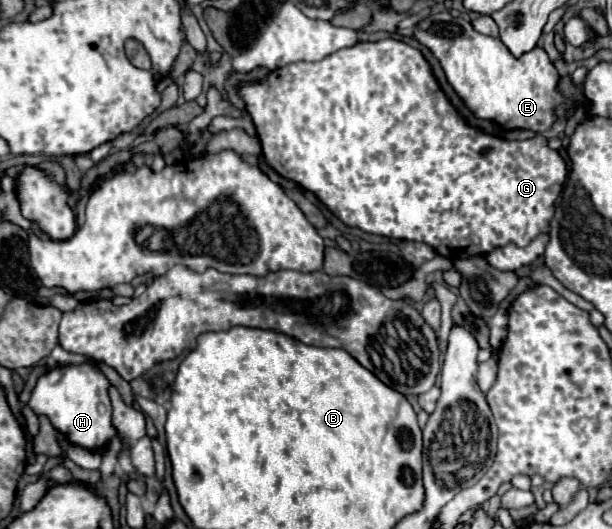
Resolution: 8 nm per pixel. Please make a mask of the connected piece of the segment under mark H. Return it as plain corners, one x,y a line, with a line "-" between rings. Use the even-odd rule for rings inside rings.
88,362
78,366
62,366
38,378
28,406
36,412
36,416
46,416
54,430
64,434
68,442
88,450
102,450
116,436
108,388
108,378

